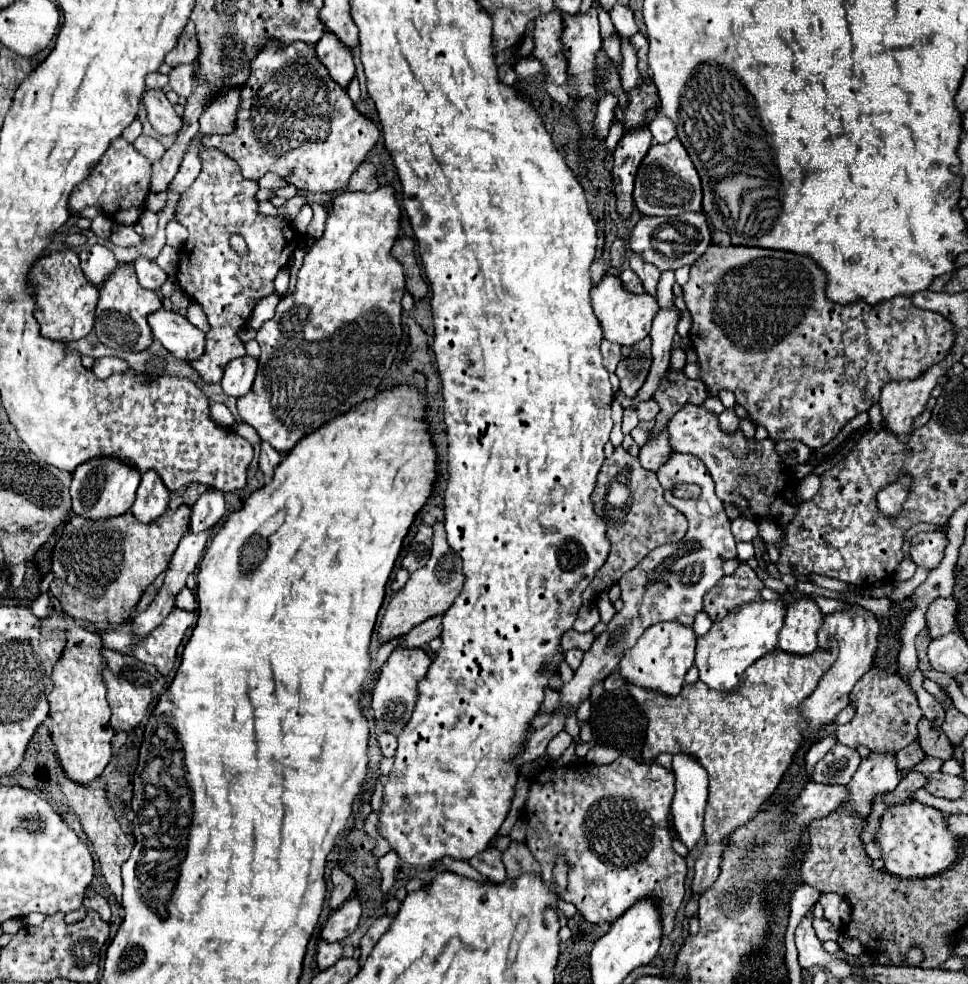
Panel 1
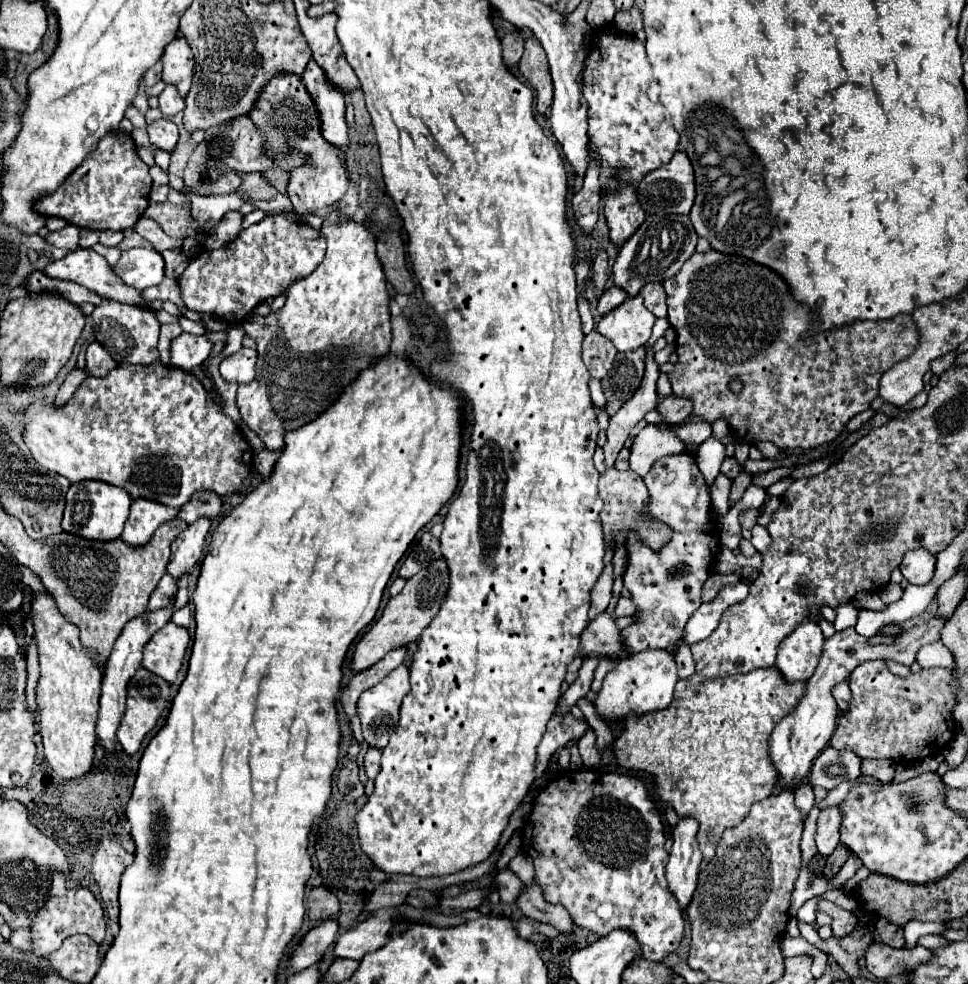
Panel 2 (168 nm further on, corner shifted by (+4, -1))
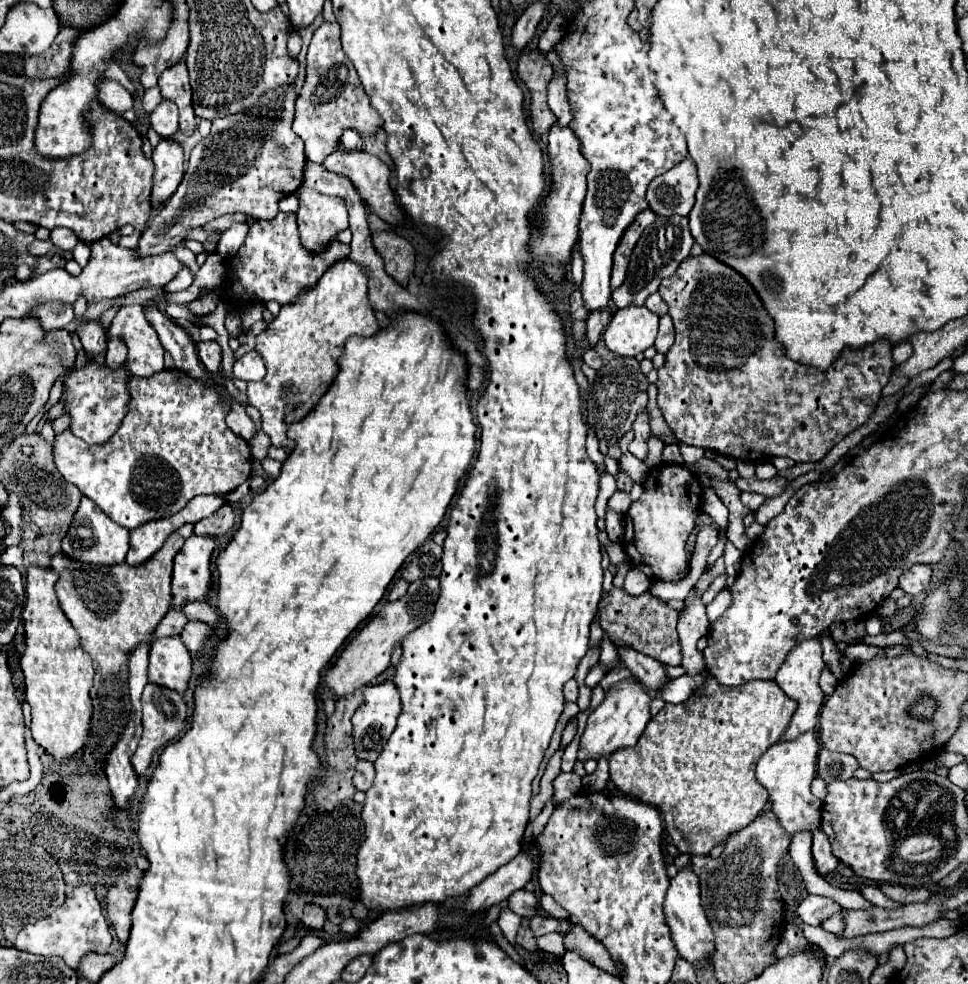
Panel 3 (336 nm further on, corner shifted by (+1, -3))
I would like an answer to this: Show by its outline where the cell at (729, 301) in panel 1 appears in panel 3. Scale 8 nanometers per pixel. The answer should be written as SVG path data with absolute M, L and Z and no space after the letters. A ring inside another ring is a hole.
M707 253L687 257L671 277L661 281L659 295L669 305L669 317L675 325L675 343L667 351L665 367L659 369L657 401L673 435L687 445L705 447L719 455L745 461L777 455L791 457L797 463L819 461L845 435L873 415L881 399L881 389L891 377L893 345L887 339L877 339L861 349L845 347L827 371L789 359L783 345L775 341L773 317L763 309L751 283Z

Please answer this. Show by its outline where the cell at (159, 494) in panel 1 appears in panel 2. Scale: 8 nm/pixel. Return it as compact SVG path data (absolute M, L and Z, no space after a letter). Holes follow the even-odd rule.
M134 499L130 507L130 517L126 521L122 541L130 547L146 545L154 531L172 519L178 517L176 507L164 507L162 503L148 503L146 499Z

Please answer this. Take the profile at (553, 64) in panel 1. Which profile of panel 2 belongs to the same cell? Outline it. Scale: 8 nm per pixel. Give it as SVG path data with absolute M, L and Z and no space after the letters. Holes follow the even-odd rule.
M536 37L524 43L524 55L518 67L520 73L530 81L530 85L536 91L536 111L540 115L546 115L548 107L552 105L552 77L550 77L546 53L540 47L540 43L536 43Z

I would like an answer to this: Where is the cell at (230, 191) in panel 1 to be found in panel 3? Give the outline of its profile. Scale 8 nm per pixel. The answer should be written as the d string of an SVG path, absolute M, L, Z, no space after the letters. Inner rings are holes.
M277 213L271 221L255 221L247 233L241 249L227 259L227 279L229 279L229 301L237 307L245 307L251 301L267 303L271 299L281 305L293 303L297 293L313 287L329 265L349 255L349 245L337 239L323 249L323 253L307 253L299 241L295 213Z

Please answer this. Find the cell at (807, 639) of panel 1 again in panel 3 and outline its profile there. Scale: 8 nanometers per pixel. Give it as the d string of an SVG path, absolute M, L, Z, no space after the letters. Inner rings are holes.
M813 637L811 641L801 641L799 645L795 645L795 649L789 653L787 661L783 661L783 665L779 667L779 673L775 677L777 685L791 697L799 703L787 731L783 733L783 739L795 739L797 735L805 733L807 729L813 729L819 721L819 709L825 701L825 695L823 691L819 689L819 675L821 675L821 669L825 667L823 663L823 649L821 649L821 643L817 637Z

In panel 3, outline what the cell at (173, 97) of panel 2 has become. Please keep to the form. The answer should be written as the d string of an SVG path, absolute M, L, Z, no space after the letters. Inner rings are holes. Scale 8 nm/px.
M161 101L161 103L157 105L157 109L151 113L149 121L151 121L151 127L153 127L161 137L171 139L173 133L177 131L179 115L177 115L175 105L171 105L171 101Z

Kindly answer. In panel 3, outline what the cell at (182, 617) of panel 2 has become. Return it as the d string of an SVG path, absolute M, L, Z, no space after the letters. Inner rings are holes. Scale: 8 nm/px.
M187 621L187 625L183 627L183 633L181 633L181 639L187 645L187 649L193 655L197 655L203 649L203 639L209 633L211 633L211 629L205 623L201 623L201 621Z

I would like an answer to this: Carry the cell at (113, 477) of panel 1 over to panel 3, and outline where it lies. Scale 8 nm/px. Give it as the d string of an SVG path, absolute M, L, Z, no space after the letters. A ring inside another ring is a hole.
M81 497L79 509L75 511L75 517L63 539L63 553L83 563L111 565L111 563L125 561L127 551L129 551L129 531L123 529L119 523L111 521L91 499Z

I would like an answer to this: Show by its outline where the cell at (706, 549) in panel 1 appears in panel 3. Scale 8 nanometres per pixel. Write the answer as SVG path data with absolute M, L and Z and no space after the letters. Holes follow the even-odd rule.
M663 463L649 471L643 483L643 495L625 515L625 551L631 567L645 573L651 581L683 581L689 565L687 539L695 527L703 487L699 479L683 465Z

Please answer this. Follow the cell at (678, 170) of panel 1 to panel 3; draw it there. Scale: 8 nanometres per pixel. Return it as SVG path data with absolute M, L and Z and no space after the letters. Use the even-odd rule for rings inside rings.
M691 157L675 169L655 177L647 189L647 203L655 215L689 215L697 193L697 169Z

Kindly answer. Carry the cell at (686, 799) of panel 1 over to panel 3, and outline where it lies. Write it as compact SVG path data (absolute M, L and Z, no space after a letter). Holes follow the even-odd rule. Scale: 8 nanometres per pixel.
M685 865L683 869L679 869L679 873L671 879L671 887L667 891L663 909L665 909L667 925L671 929L671 937L675 941L679 955L691 965L707 963L707 957L713 951L713 931L703 911L701 897L699 897L699 879L695 877L695 871L691 869L691 865Z

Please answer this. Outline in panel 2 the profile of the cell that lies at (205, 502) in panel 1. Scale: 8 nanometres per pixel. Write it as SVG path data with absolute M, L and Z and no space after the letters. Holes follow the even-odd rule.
M198 519L176 537L176 541L172 543L172 557L168 563L168 573L174 579L192 573L194 565L202 559L208 531L210 531L210 519Z

